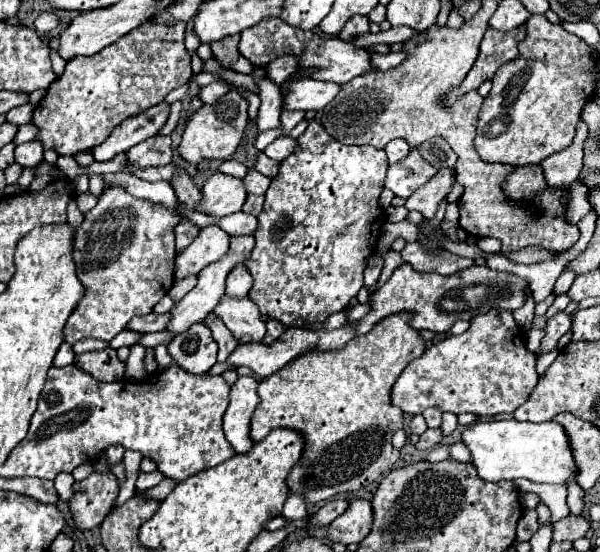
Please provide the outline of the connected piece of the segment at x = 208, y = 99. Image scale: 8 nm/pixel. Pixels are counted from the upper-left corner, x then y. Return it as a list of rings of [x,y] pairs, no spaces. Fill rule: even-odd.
[[[218,79],[218,81],[214,81],[214,83],[210,83],[210,85],[206,85],[206,87],[200,89],[200,99],[202,99],[204,103],[214,103],[214,101],[220,99],[228,89],[230,89],[230,85],[228,85],[226,81]]]

